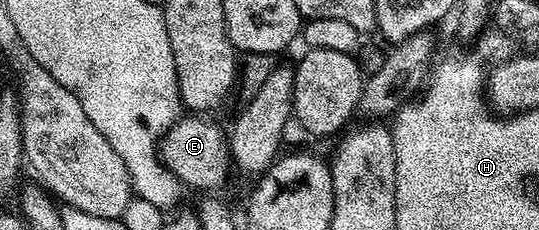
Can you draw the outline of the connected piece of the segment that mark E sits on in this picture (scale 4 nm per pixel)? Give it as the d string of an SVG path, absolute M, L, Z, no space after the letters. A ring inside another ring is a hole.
M199 115L178 118L158 139L158 160L164 170L175 176L186 187L195 189L217 189L231 172L226 132Z

